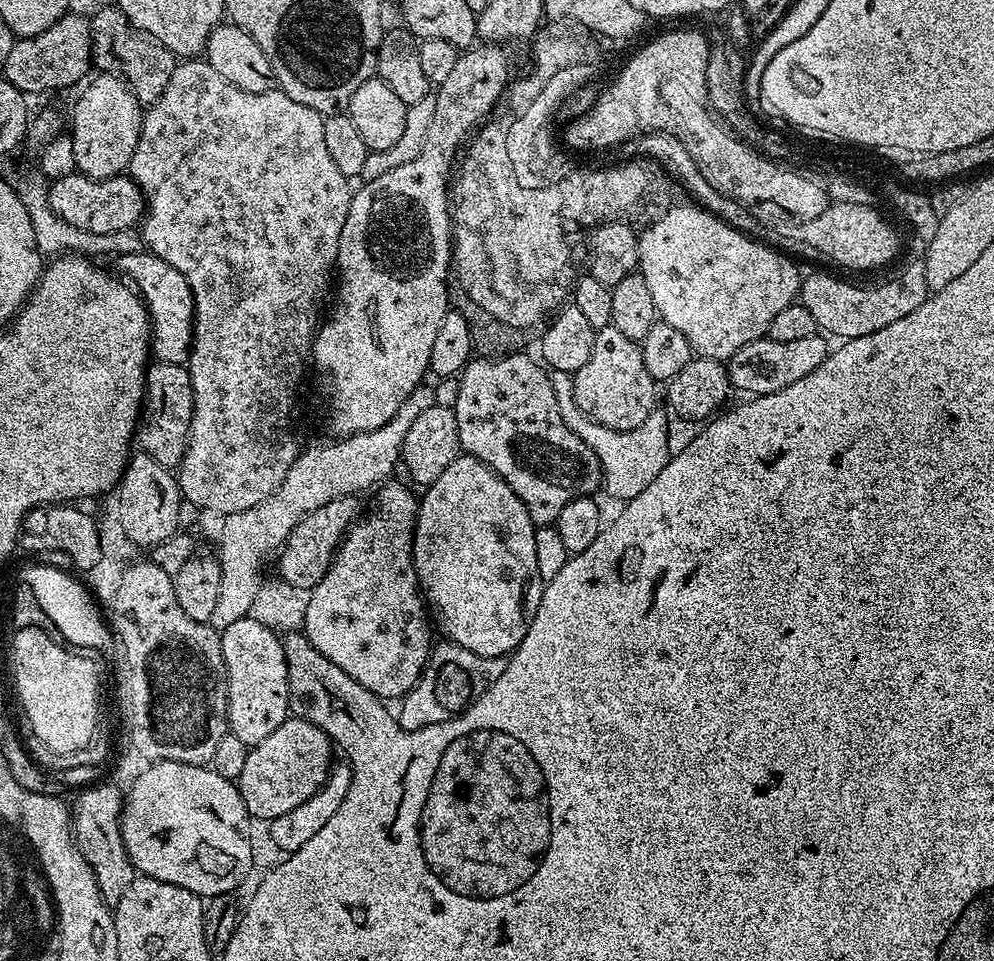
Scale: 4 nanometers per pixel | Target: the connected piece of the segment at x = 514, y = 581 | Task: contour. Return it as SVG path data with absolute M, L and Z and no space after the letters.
M454 462L438 474L432 483L423 489L420 497L420 521L416 531L416 571L422 581L422 592L428 595L440 624L449 641L453 644L461 644L470 650L482 650L483 652L504 652L515 644L516 639L526 630L530 618L540 601L542 582L536 577L534 570L534 546L532 545L533 528L526 522L518 502L514 500L507 489L503 488L491 476L485 474L474 463Z

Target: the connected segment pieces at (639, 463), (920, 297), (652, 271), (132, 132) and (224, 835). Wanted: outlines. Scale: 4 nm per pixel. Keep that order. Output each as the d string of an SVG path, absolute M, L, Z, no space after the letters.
M567 368L551 369L552 385L554 386L554 402L558 402L558 410L562 418L582 438L588 441L591 451L597 457L604 459L604 468L608 471L608 496L615 502L623 502L634 498L662 466L672 457L674 443L672 444L672 427L674 421L672 412L667 403L649 403L648 408L635 422L627 428L614 426L597 419L590 414L580 402L572 389L572 372Z
M920 262L906 265L897 280L872 284L869 288L851 284L848 280L839 280L828 272L812 272L798 284L798 299L806 306L806 310L810 310L810 314L814 314L817 329L829 337L840 336L841 341L874 334L874 330L882 330L882 326L890 326L890 322L906 318L906 314L918 310L918 306L922 306L922 302L926 302L929 295L926 270Z
M673 202L658 218L647 223L643 233L637 232L634 268L642 274L642 282L646 282L653 317L682 338L689 357L727 361L738 350L742 350L746 342L754 342L759 336L765 335L770 314L774 314L774 310L778 310L778 306L782 306L793 295L792 264L783 251L771 252L755 244L752 238L737 232L715 212L692 204Z
M94 70L78 89L78 97L72 104L72 141L75 167L88 174L102 172L119 172L131 161L134 150L138 146L142 112L136 100L132 97L132 89L124 81L124 77L112 70Z
M158 767L149 771L148 776L136 788L136 793L132 792L130 799L126 804L126 849L128 851L131 863L139 871L148 872L151 876L157 876L163 880L173 880L178 886L188 888L191 892L197 894L220 894L231 884L236 884L244 875L249 875L248 867L252 864L252 844L248 841L248 823L250 817L246 809L242 806L239 787L233 781L226 778L218 778L210 770L203 772L191 772L185 768Z

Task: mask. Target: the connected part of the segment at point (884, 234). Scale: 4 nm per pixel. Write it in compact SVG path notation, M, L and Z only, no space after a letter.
M858 202L829 203L818 218L810 218L802 226L803 243L814 246L821 257L833 260L844 268L853 268L856 272L864 272L867 268L880 268L888 264L896 256L900 248L900 240L896 232L884 221L884 216L871 203Z

